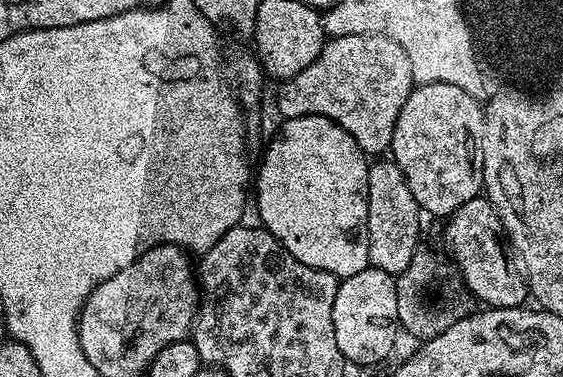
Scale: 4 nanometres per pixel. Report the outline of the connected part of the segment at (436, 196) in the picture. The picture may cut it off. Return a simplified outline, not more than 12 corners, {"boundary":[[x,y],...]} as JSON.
{"boundary":[[418,84],[391,159],[422,213],[448,218],[485,182],[485,109]]}

